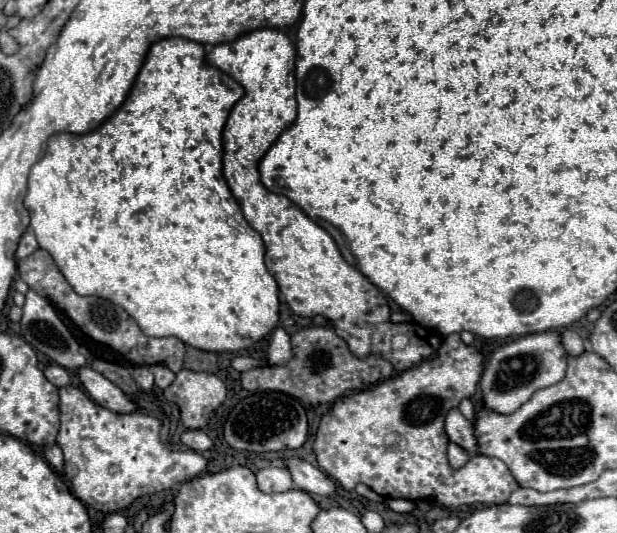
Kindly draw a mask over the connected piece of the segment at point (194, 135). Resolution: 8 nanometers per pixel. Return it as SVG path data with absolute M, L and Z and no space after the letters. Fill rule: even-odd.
M172 37L172 39L162 39L162 41L154 43L154 45L150 47L148 55L146 55L146 61L144 61L144 65L142 65L142 69L140 69L140 73L138 73L138 77L136 77L136 83L134 83L134 87L132 87L128 99L124 101L124 105L122 105L112 117L108 117L96 131L86 133L86 135L60 133L60 135L52 135L52 137L50 137L46 155L30 169L28 193L26 193L26 197L24 197L24 207L26 207L28 213L30 213L30 227L32 227L34 233L36 233L38 245L40 245L42 249L46 249L46 251L52 255L52 259L56 261L58 269L62 271L62 275L64 275L66 281L74 287L74 291L76 291L78 295L96 295L96 297L102 297L102 299L112 301L114 305L120 305L130 317L136 319L136 323L140 325L140 329L142 329L146 335L150 335L150 337L168 337L168 335L172 335L172 337L178 337L180 341L184 341L186 345L192 345L192 347L202 349L202 351L212 351L212 353L238 353L238 351L242 351L242 349L248 349L248 347L250 347L250 341L252 341L252 343L258 343L258 341L262 341L268 333L272 333L272 329L276 327L276 323L278 323L278 319L280 319L280 299L278 299L278 285L276 285L274 277L268 273L268 269L266 269L266 265L264 265L264 243L262 243L262 237L258 235L258 231L254 231L254 229L246 223L246 219L244 219L244 215L242 215L242 209L240 209L238 201L234 199L234 195L230 193L230 189L228 189L228 185L226 185L226 179L224 179L224 175L222 175L222 167L224 167L224 165L222 165L222 155L224 155L224 149L222 149L222 131L224 131L226 119L228 119L228 115L230 115L234 103L238 103L238 99L242 99L244 91L242 91L242 85L238 85L232 77L228 77L228 75L226 75L224 71L220 71L218 67L212 67L212 65L206 63L204 59L206 59L206 49L204 49L204 45L200 45L200 43L196 43L196 41L190 41L190 39Z

